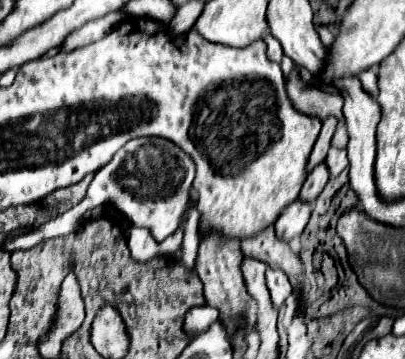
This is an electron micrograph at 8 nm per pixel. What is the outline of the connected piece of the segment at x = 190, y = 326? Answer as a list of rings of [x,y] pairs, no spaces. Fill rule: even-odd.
[[[194,306],[184,316],[184,332],[186,332],[186,336],[196,338],[196,336],[204,334],[216,320],[218,320],[216,308],[210,308],[210,306]]]

